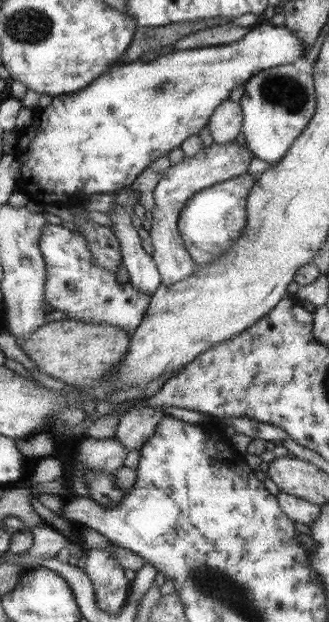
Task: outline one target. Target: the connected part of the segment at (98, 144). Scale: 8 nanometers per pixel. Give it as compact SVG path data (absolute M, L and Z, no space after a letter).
M262 24L261 26L251 28L242 40L238 42L207 46L204 48L193 48L186 50L174 50L172 53L160 55L154 61L144 62L141 59L123 65L114 64L104 74L97 76L85 89L77 90L72 94L58 95L53 97L50 105L40 108L36 111L34 118L31 120L30 126L20 131L16 148L20 148L20 154L16 150L18 160L21 165L20 178L18 178L17 191L26 194L30 201L34 201L44 206L74 206L83 205L93 194L112 195L118 190L132 186L136 178L142 174L142 171L154 160L166 153L170 153L174 148L181 146L182 142L192 136L198 134L204 126L208 124L210 117L222 102L229 100L230 93L238 86L243 84L258 71L272 68L278 65L289 65L295 63L296 60L305 56L304 41L297 37L297 34L286 26Z

